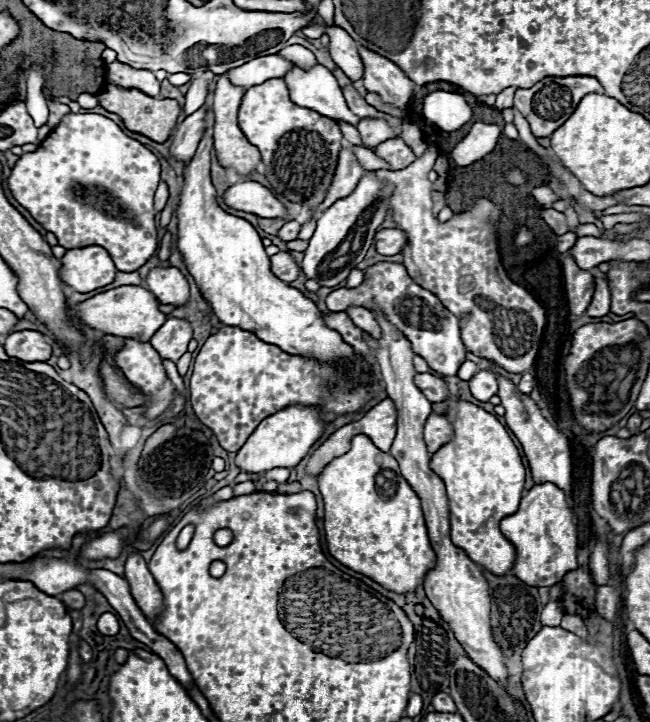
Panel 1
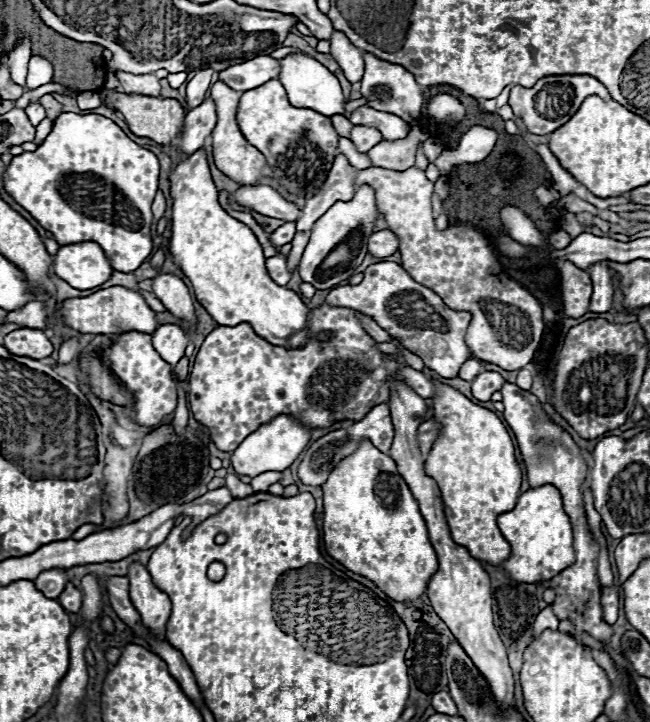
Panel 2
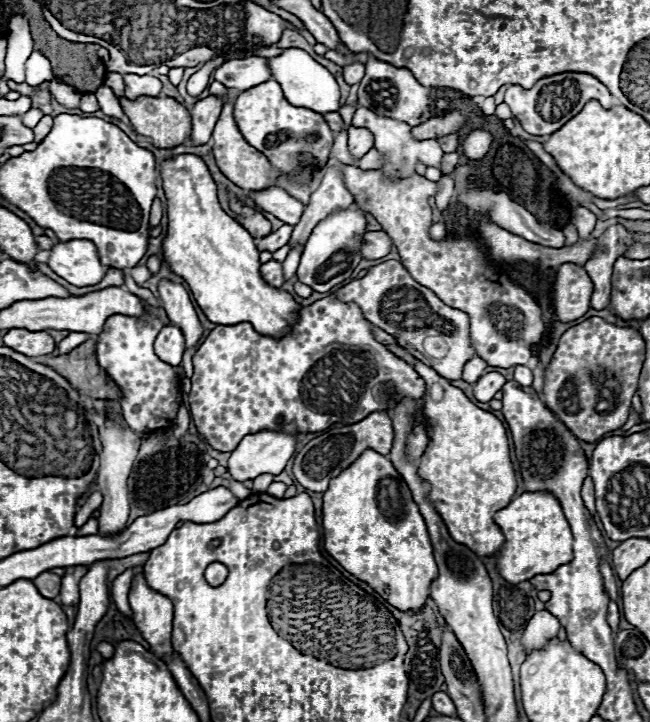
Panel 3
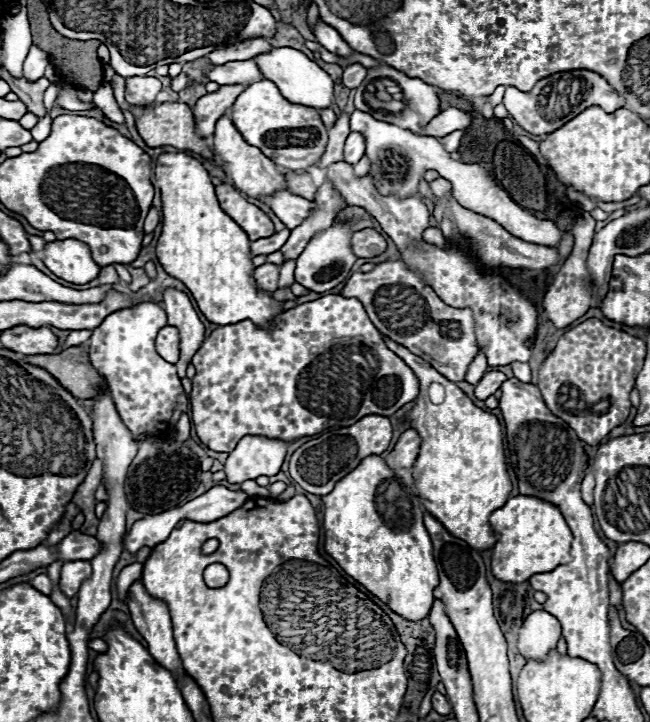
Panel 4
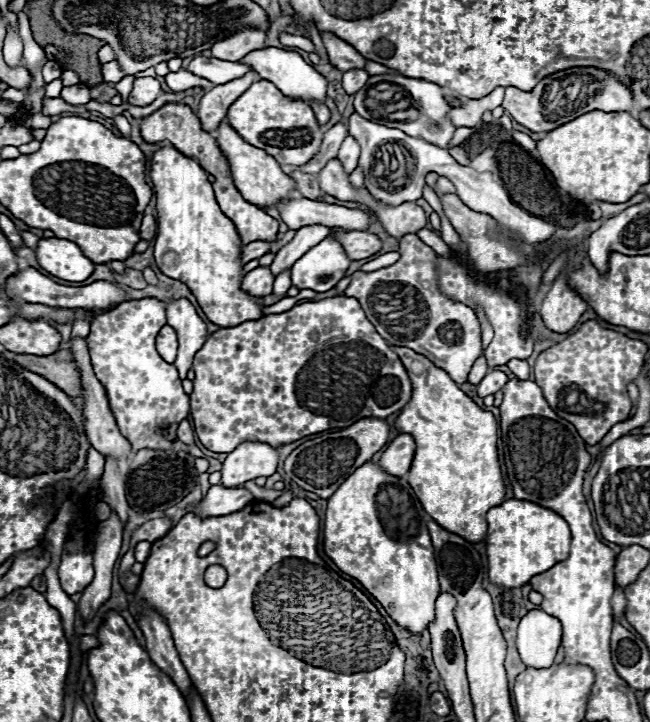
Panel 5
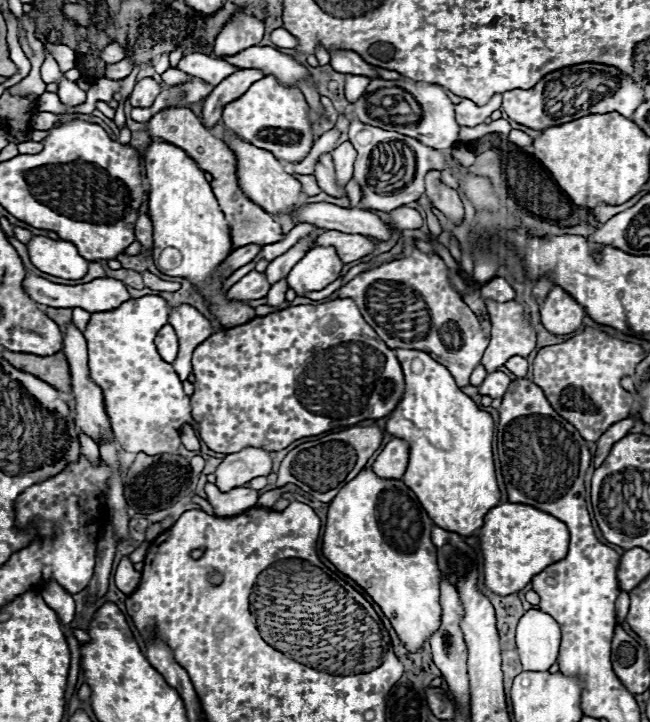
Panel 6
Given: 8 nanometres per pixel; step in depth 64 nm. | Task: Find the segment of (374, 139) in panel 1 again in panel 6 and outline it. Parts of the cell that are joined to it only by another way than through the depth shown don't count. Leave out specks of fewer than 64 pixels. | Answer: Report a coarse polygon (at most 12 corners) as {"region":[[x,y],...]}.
{"region":[[350,142],[332,152],[336,178],[344,184],[352,178],[356,150]]}

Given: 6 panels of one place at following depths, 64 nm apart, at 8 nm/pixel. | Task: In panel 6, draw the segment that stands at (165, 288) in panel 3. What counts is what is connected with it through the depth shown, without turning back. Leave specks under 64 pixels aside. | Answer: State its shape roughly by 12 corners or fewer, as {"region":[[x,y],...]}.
{"region":[[190,304],[174,306],[180,350],[172,366],[180,380],[192,372],[192,352],[216,330]]}

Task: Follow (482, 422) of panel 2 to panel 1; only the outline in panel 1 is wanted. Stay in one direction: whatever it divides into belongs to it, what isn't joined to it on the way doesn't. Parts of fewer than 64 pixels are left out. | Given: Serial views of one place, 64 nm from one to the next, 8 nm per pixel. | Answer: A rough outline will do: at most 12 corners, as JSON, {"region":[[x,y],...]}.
{"region":[[448,398],[452,442],[430,458],[452,542],[494,576],[516,548],[500,520],[526,468],[498,418]]}

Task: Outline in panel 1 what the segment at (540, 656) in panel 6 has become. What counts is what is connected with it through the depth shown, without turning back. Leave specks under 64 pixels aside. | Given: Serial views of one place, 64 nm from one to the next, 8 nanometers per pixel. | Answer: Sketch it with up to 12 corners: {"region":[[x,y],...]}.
{"region":[[560,600],[544,606],[540,620],[544,626],[560,626]]}

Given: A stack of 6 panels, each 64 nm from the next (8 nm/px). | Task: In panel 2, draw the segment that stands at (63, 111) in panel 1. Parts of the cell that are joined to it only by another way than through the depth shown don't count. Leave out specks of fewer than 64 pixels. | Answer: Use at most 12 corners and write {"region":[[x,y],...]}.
{"region":[[42,96],[40,102],[52,122],[62,114],[62,104],[52,98]]}

